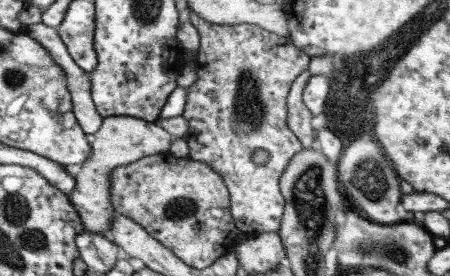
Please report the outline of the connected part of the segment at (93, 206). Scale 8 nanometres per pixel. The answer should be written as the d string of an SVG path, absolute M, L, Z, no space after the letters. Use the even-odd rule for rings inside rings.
M108 116L101 118L100 127L89 135L91 156L83 161L76 173L73 190L69 193L70 203L81 218L82 230L104 234L114 215L109 197L109 175L114 168L128 165L141 157L166 152L170 145L170 135L155 122L128 116Z

